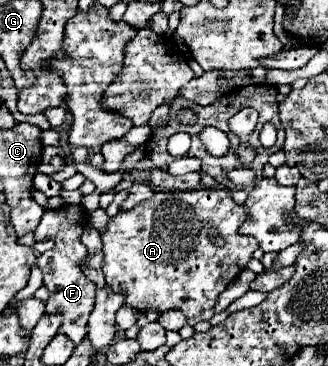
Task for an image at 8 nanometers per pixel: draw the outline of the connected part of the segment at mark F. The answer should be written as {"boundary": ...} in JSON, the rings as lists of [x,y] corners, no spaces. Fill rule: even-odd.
{"boundary":[[[65,206],[59,210],[47,210],[35,230],[35,238],[53,238],[55,248],[41,254],[37,258],[39,268],[45,274],[45,288],[51,292],[47,300],[47,312],[61,312],[63,314],[63,326],[61,332],[73,340],[73,344],[79,344],[87,336],[87,318],[93,310],[95,300],[95,284],[77,268],[77,260],[87,256],[85,246],[81,244],[81,230],[85,224],[85,210],[81,206]]]}

